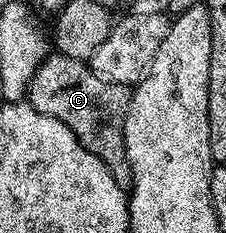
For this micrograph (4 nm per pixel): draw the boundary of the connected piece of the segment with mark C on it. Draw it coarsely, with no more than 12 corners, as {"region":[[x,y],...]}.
{"region":[[50,52],[28,101],[134,184],[122,125],[131,91]]}

